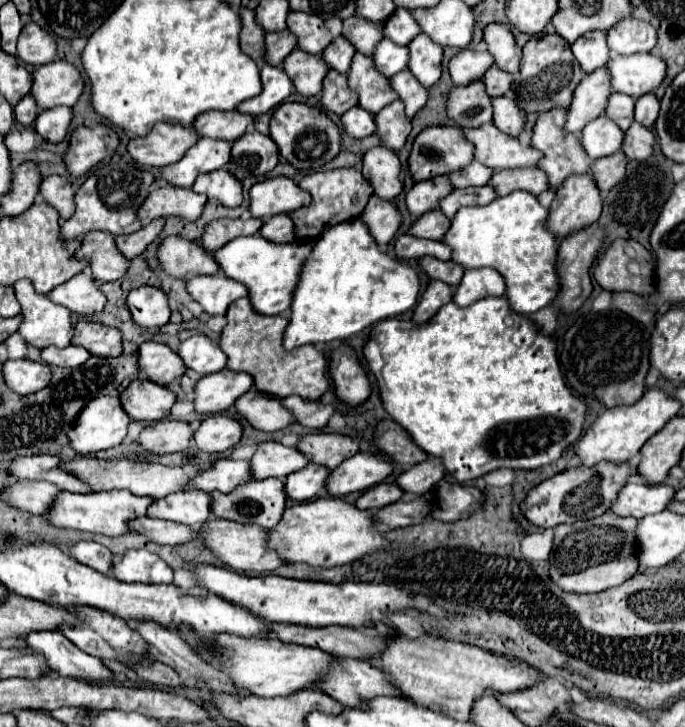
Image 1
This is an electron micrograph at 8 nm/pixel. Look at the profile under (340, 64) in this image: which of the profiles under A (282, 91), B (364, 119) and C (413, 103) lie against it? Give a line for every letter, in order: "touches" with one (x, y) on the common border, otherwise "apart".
A: apart
B: apart
C: apart

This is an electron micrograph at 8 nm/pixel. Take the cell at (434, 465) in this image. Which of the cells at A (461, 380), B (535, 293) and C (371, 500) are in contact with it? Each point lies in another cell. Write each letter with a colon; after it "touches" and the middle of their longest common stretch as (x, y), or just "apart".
A: touches (441, 460)
B: apart
C: touches (400, 486)

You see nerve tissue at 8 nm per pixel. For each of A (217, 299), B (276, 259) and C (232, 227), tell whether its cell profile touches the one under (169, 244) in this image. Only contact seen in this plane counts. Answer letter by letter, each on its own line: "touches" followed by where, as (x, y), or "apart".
A: touches (204, 274)
B: touches (217, 262)
C: touches (204, 247)

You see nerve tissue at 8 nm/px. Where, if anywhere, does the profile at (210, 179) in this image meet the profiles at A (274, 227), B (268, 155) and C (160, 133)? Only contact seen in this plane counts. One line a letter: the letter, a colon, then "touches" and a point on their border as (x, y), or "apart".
A: apart
B: touches (232, 174)
C: apart

